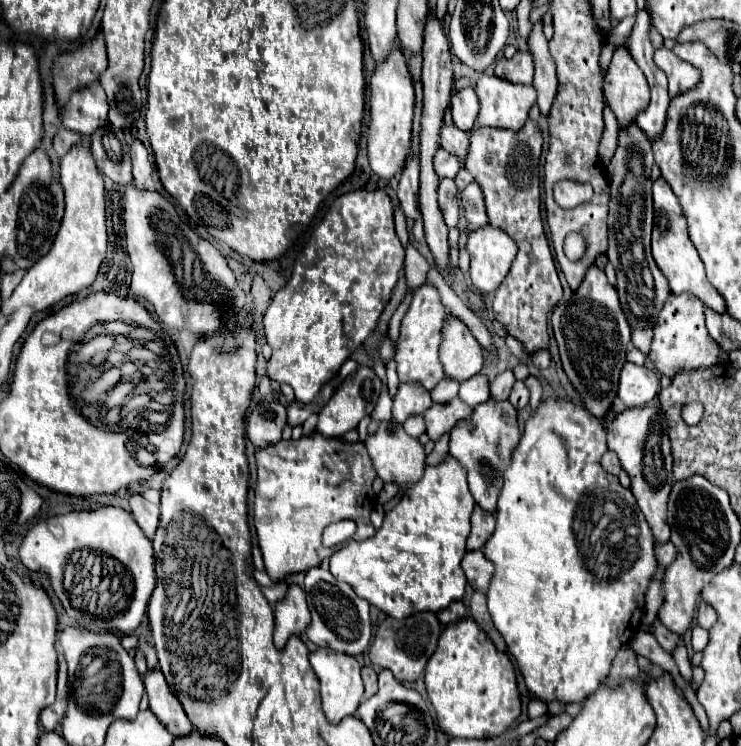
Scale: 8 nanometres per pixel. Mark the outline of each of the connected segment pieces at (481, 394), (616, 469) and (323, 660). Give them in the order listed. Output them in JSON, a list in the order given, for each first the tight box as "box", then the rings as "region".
[{"box":[459,374,489,408],"region":[[[477,374],[477,378],[473,378],[471,382],[465,382],[465,384],[459,388],[459,398],[461,398],[465,404],[469,404],[471,408],[483,404],[489,397],[489,380],[485,378],[483,374]]]},{"box":[601,452,621,474],"region":[[[605,452],[603,458],[601,458],[601,466],[611,474],[619,474],[621,472],[621,466],[619,466],[619,460],[615,458],[615,452]]]},{"box":[309,650,363,724],"region":[[[323,650],[309,652],[309,662],[321,682],[321,700],[323,700],[323,712],[327,720],[337,724],[341,718],[355,714],[363,698],[363,680],[361,680],[359,662],[355,658],[347,658],[345,654],[323,654]]]}]

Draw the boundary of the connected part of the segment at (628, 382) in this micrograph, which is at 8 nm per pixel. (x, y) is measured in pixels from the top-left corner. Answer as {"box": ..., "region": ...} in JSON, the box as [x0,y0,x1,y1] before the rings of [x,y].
{"box":[617,362,661,408],"region":[[[625,362],[623,370],[621,370],[617,396],[621,398],[621,402],[627,408],[645,406],[647,402],[651,402],[657,396],[659,390],[661,390],[659,374],[655,370]]]}

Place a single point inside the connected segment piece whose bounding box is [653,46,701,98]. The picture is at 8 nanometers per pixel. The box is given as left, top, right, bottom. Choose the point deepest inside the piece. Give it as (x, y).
(682, 76)

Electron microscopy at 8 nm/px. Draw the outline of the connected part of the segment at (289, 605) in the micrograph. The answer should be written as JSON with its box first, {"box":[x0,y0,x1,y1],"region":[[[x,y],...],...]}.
{"box":[275,586,311,650],"region":[[[291,586],[285,600],[275,604],[275,622],[275,646],[279,646],[279,650],[285,648],[291,636],[301,636],[307,630],[307,626],[311,624],[311,616],[305,594],[299,586]]]}

